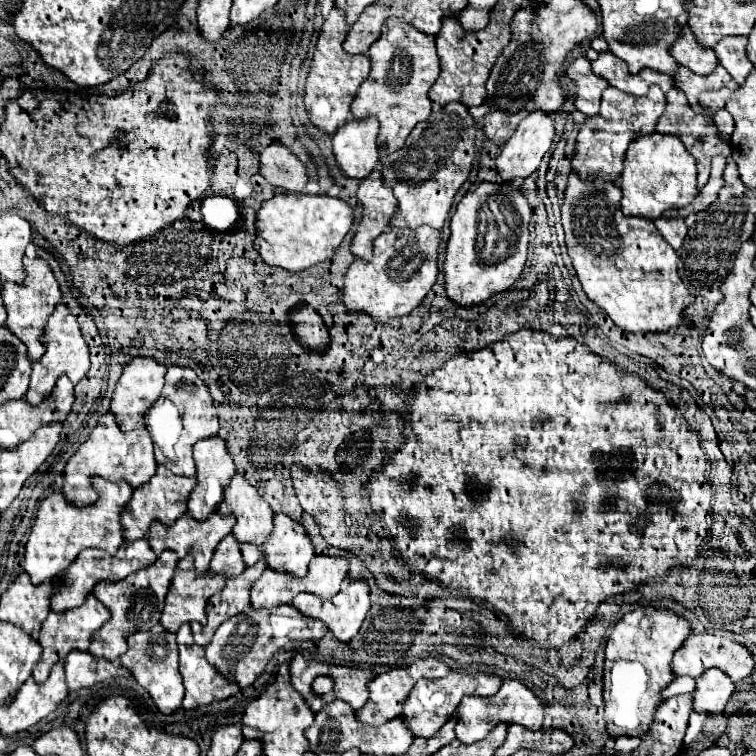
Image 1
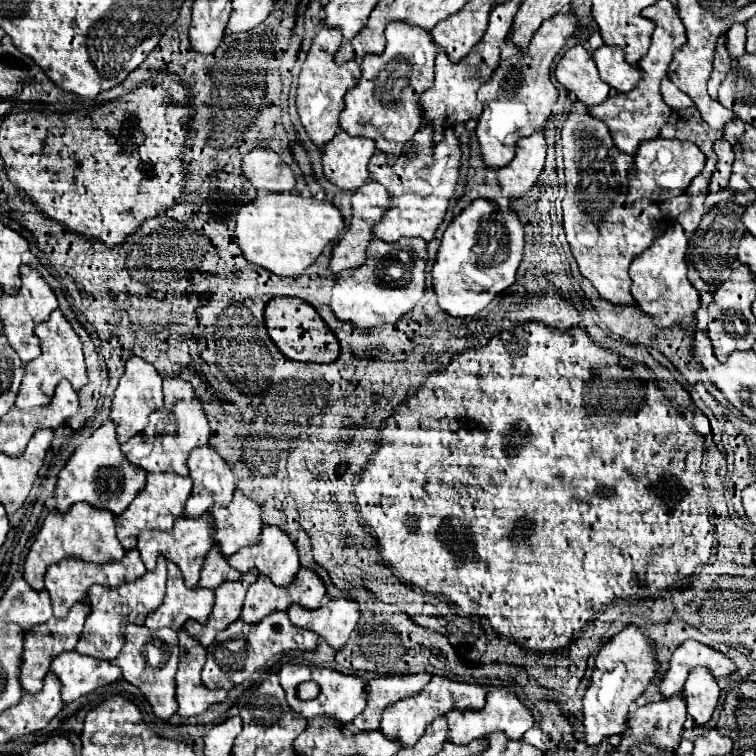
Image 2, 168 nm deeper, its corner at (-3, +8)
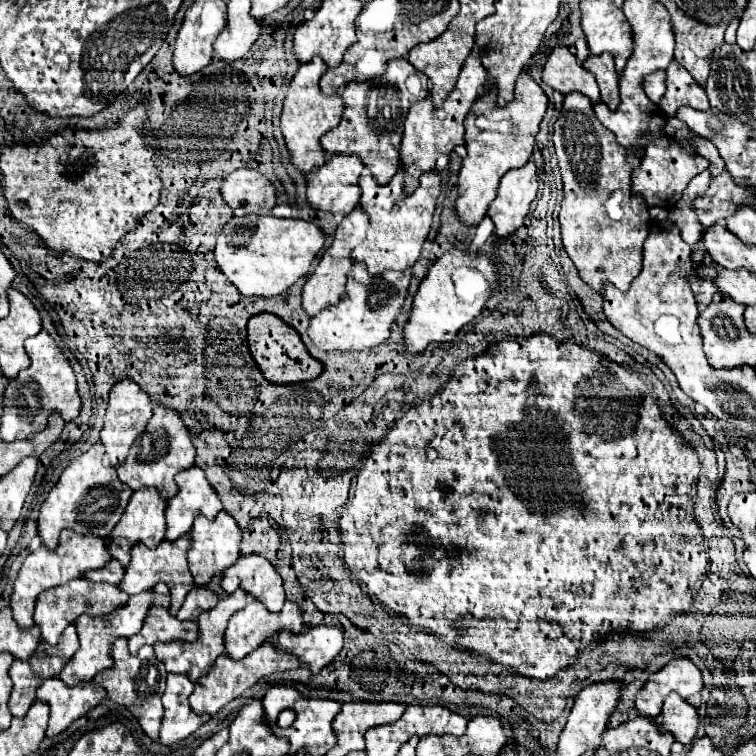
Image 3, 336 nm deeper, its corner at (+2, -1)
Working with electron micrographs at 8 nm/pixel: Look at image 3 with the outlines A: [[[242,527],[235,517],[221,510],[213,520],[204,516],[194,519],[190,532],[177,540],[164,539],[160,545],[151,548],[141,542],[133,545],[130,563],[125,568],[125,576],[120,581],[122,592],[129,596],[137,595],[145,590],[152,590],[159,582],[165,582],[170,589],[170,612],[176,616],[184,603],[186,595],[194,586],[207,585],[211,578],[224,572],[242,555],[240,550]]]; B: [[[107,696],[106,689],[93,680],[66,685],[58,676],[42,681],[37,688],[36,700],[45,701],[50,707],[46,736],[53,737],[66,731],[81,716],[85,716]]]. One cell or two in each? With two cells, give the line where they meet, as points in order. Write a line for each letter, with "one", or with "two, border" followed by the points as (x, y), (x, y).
A: two, border (190, 532), (191, 541), (187, 551), (187, 566), (194, 585)
B: one

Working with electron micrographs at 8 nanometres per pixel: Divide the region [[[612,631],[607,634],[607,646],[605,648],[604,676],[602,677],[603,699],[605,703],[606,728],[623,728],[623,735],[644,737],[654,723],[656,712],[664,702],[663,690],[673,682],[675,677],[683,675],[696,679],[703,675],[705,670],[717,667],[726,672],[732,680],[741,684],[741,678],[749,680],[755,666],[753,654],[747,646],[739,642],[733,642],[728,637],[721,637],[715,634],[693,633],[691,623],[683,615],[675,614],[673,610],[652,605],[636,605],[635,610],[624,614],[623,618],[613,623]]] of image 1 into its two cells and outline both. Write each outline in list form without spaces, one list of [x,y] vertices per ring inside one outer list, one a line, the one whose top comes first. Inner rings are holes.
[[[636,605],[635,610],[624,614],[623,618],[613,623],[612,631],[607,634],[607,646],[605,648],[604,676],[602,677],[603,699],[605,703],[606,728],[623,728],[623,735],[644,737],[654,723],[656,712],[664,702],[663,690],[675,679],[672,671],[672,656],[674,652],[685,642],[685,639],[693,633],[691,623],[683,615],[675,614],[673,610],[652,605]]]
[[[701,630],[700,633],[691,633],[685,639],[683,645],[674,652],[671,666],[676,677],[686,675],[693,679],[699,678],[705,670],[717,667],[726,672],[739,685],[741,684],[741,678],[745,678],[746,681],[749,680],[755,666],[753,658],[753,654],[749,652],[747,646],[743,646],[739,642],[733,642],[728,637],[721,637]]]

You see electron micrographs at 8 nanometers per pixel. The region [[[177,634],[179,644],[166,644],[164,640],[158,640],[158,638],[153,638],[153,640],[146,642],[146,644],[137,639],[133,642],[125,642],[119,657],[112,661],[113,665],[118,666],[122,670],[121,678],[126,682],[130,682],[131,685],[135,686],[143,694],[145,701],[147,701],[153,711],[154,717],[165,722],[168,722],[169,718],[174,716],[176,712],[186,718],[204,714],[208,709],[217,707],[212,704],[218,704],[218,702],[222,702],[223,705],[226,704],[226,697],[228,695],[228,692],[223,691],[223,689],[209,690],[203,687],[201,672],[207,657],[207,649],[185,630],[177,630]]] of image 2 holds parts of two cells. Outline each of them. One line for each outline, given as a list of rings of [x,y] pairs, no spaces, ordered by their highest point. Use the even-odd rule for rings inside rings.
[[[177,630],[179,638],[179,663],[178,671],[175,672],[175,699],[178,704],[177,713],[180,716],[185,716],[190,718],[191,716],[199,716],[204,714],[208,709],[212,709],[214,706],[212,704],[226,704],[226,697],[228,692],[223,691],[223,689],[209,690],[203,687],[201,680],[201,672],[204,668],[204,663],[207,657],[207,649],[199,644],[198,640],[192,638],[189,633],[185,630]]]
[[[153,638],[146,644],[137,639],[125,642],[119,657],[113,659],[112,663],[122,670],[121,678],[143,694],[154,717],[168,722],[169,718],[176,714],[178,704],[175,699],[175,672],[178,671],[179,644],[166,644],[158,638]]]

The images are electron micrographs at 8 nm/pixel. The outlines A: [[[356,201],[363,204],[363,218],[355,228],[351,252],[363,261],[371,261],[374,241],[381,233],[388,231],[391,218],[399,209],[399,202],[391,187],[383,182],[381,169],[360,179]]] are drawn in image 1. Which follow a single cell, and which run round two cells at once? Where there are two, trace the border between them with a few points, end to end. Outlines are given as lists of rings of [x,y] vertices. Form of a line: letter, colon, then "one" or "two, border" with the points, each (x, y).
A: one

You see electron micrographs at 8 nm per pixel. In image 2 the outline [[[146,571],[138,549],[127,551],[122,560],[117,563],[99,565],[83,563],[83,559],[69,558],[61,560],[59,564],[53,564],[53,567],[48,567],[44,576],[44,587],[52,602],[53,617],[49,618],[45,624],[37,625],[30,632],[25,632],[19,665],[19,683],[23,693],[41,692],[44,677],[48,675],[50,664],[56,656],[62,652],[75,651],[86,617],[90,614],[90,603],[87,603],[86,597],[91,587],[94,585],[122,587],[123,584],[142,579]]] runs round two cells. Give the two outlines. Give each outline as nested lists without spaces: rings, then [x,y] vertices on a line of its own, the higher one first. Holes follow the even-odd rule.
[[[138,549],[127,551],[122,560],[111,564],[83,563],[83,559],[73,558],[61,560],[61,563],[48,567],[44,576],[44,587],[52,602],[53,617],[64,620],[74,604],[86,600],[87,593],[94,585],[110,588],[122,587],[123,584],[134,583],[135,580],[142,579],[146,571]]]
[[[85,600],[74,604],[64,620],[51,617],[45,624],[37,625],[30,632],[25,632],[24,645],[20,655],[21,663],[19,665],[19,683],[23,693],[36,694],[41,692],[44,677],[48,675],[50,664],[56,659],[56,656],[62,654],[62,652],[75,651],[75,646],[80,640],[86,617],[89,614],[90,603]]]

